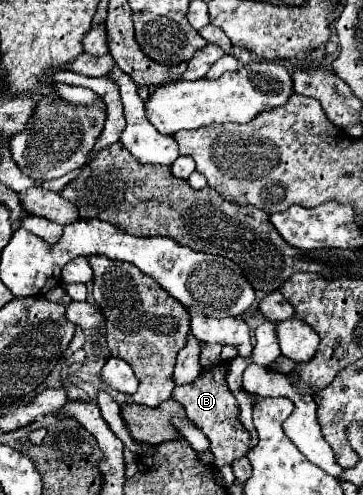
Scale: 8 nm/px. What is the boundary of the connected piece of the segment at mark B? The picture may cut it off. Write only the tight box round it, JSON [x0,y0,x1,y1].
[173,365,249,467]

